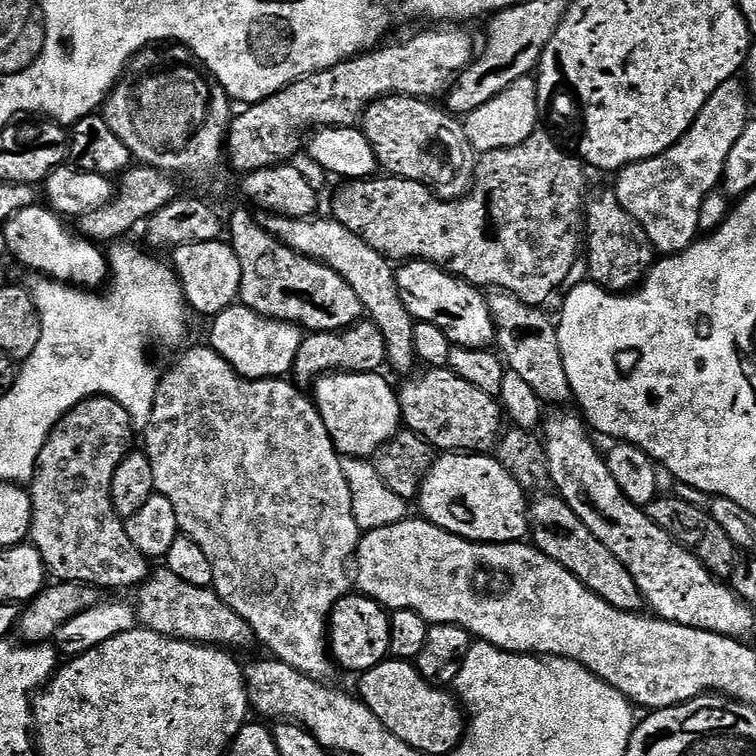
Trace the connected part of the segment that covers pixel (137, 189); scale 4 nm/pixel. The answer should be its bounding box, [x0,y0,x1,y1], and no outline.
[78,166,178,242]

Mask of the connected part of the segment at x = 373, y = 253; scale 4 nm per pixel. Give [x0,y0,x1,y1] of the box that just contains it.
[266,214,418,372]

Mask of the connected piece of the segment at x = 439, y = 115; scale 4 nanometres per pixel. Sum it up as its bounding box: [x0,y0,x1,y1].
[362,96,477,200]

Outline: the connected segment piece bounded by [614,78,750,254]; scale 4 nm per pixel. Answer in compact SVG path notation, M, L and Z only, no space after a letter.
M733 78L722 82L719 90L706 102L699 118L693 122L691 130L674 146L670 146L660 156L649 160L639 160L637 164L627 164L624 168L619 169L615 177L617 180L614 191L622 207L645 228L652 246L661 253L683 252L685 248L691 247L701 235L700 211L703 200L711 192L717 191L718 185L723 181L724 167L730 157L730 152L750 121L750 114L748 114L750 92L741 81L741 85L738 81L739 79Z

